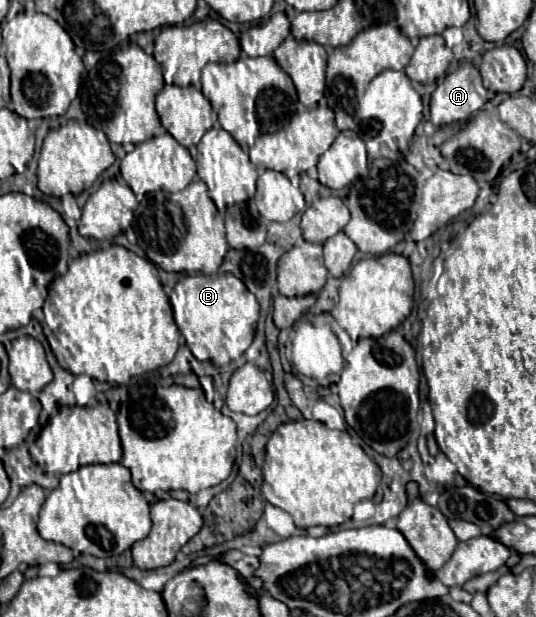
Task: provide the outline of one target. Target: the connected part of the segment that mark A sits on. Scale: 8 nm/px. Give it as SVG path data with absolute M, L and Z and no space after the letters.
M461 62L459 68L455 72L447 74L445 80L433 92L433 96L431 96L431 122L435 126L443 126L443 124L467 120L473 112L483 108L487 98L489 98L489 94L481 82L479 70L471 62Z

